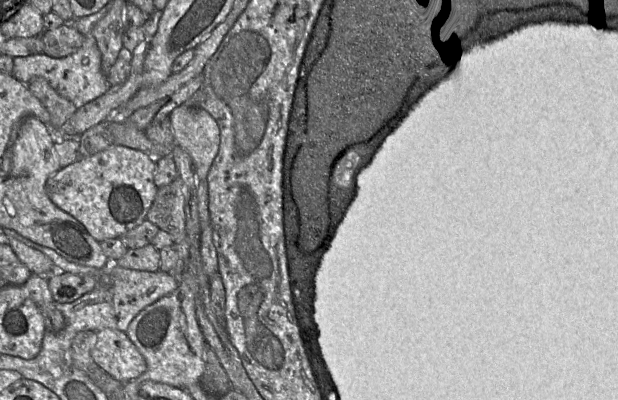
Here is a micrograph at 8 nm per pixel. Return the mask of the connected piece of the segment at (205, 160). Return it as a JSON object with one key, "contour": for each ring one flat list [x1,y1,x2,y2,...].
{"contour":[[185,104,175,108,169,119,172,125,175,145,183,148,191,157,196,173,197,207,202,227,210,224,208,209,208,183,207,176,211,164,217,155,220,144,220,130,215,119,201,107,187,106]]}

